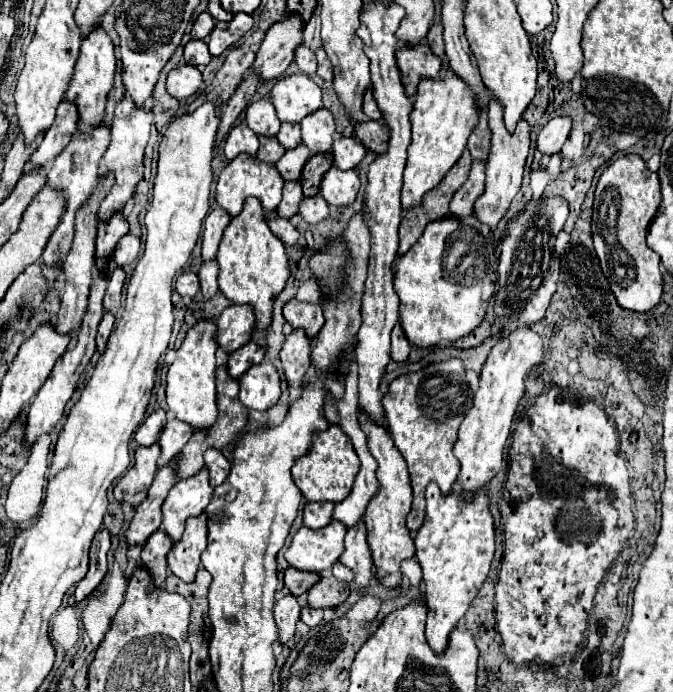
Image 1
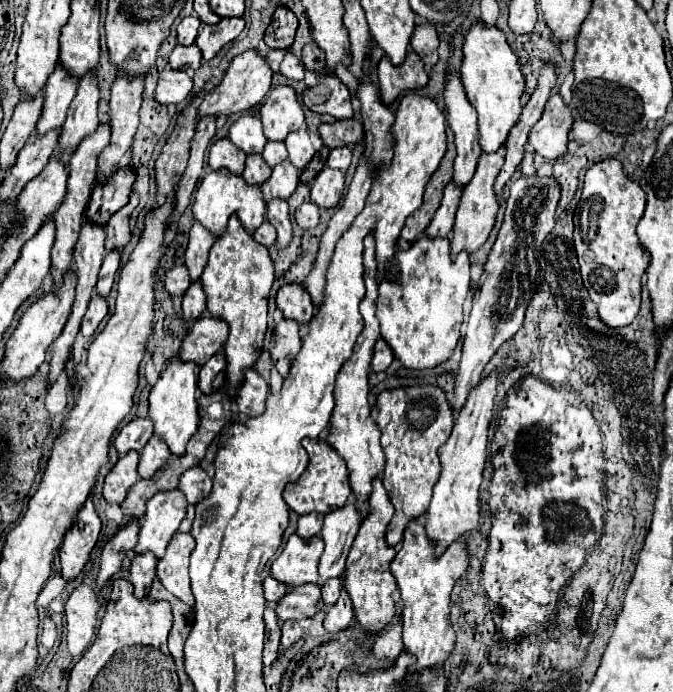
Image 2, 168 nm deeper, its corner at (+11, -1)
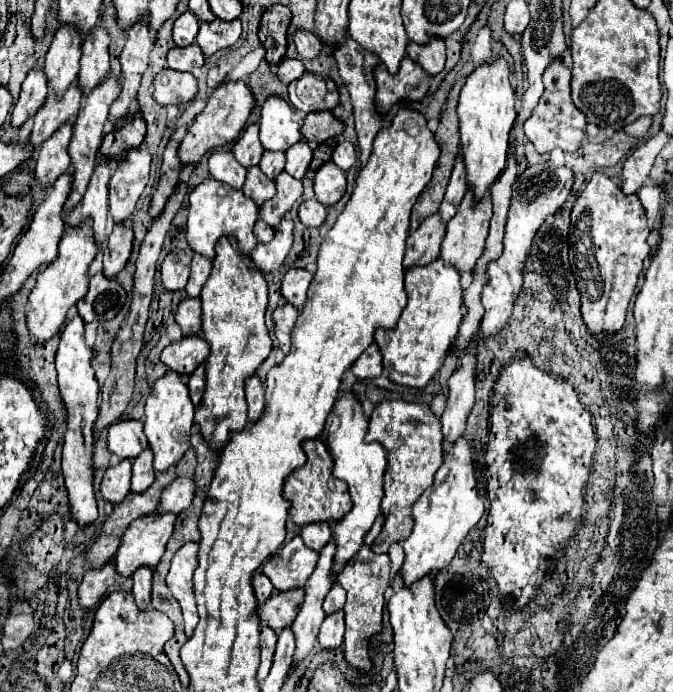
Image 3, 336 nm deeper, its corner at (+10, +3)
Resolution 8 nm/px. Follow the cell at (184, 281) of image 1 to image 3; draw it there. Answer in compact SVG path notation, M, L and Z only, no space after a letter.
M172 251L162 261L160 273L162 273L162 283L168 291L184 291L190 275L190 259L192 251Z

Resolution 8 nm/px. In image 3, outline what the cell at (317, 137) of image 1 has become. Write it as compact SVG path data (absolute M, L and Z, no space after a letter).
M300 139L286 151L286 171L296 179L302 179L306 175L310 161L312 161L312 149L306 139Z

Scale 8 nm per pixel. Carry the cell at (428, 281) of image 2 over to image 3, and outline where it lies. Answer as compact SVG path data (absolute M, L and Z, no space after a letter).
M442 259L430 265L418 265L406 269L406 293L408 305L404 307L394 329L378 329L374 341L350 367L358 379L374 379L382 373L382 363L392 381L406 387L424 387L434 373L442 367L446 353L456 341L458 327L462 323L462 285L460 273L454 267L446 267Z

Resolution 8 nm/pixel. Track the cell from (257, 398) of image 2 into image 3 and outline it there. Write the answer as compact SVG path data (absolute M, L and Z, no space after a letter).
M258 375L246 379L246 401L248 401L248 419L256 421L264 411L264 385Z

